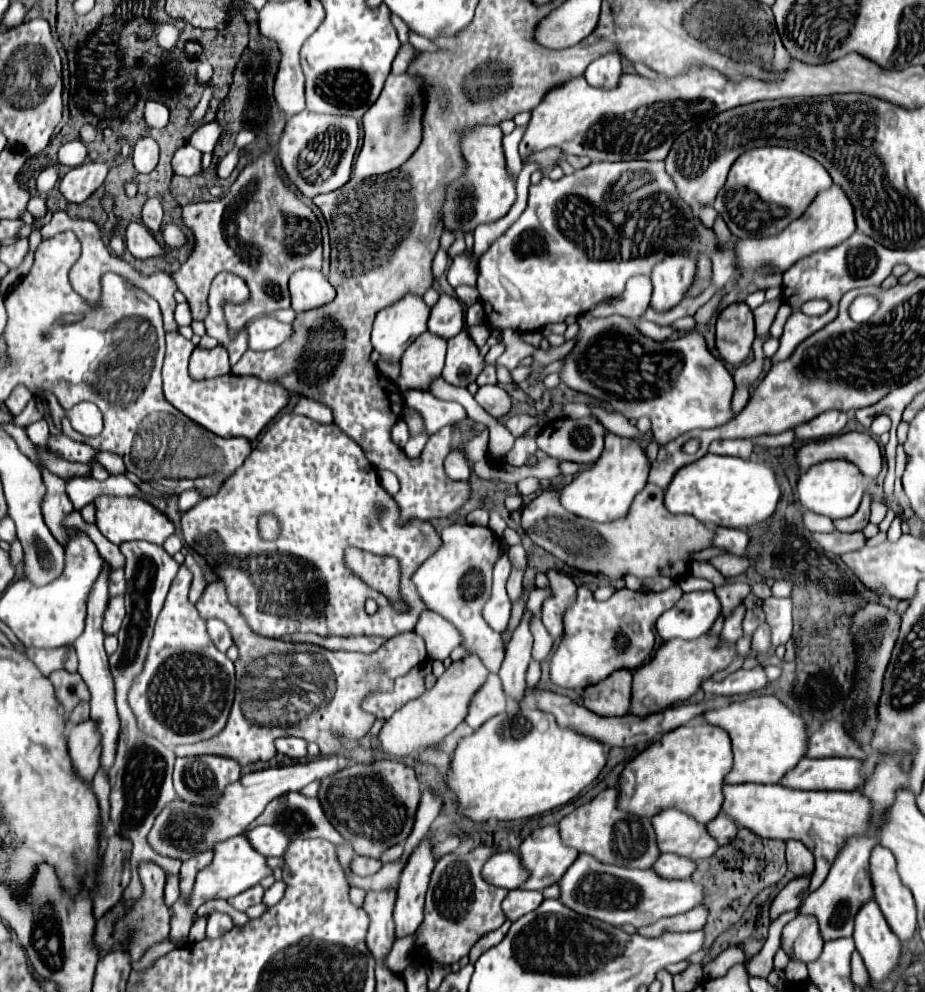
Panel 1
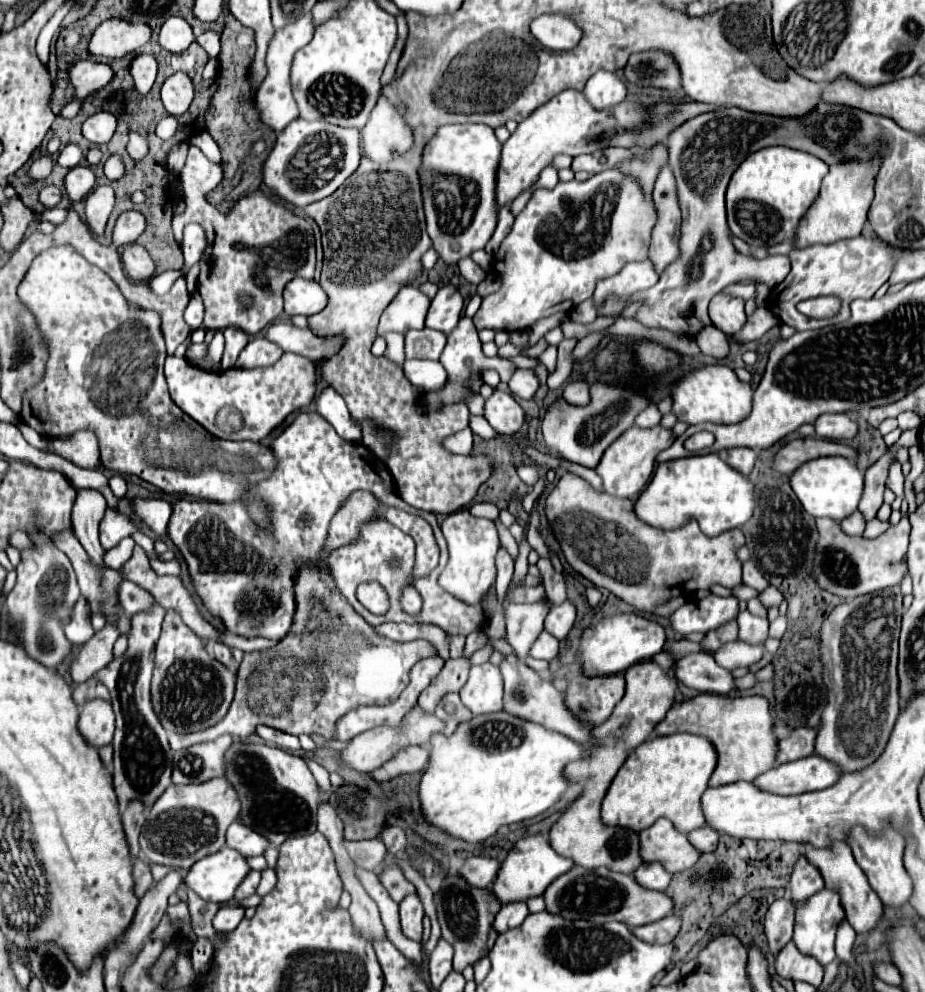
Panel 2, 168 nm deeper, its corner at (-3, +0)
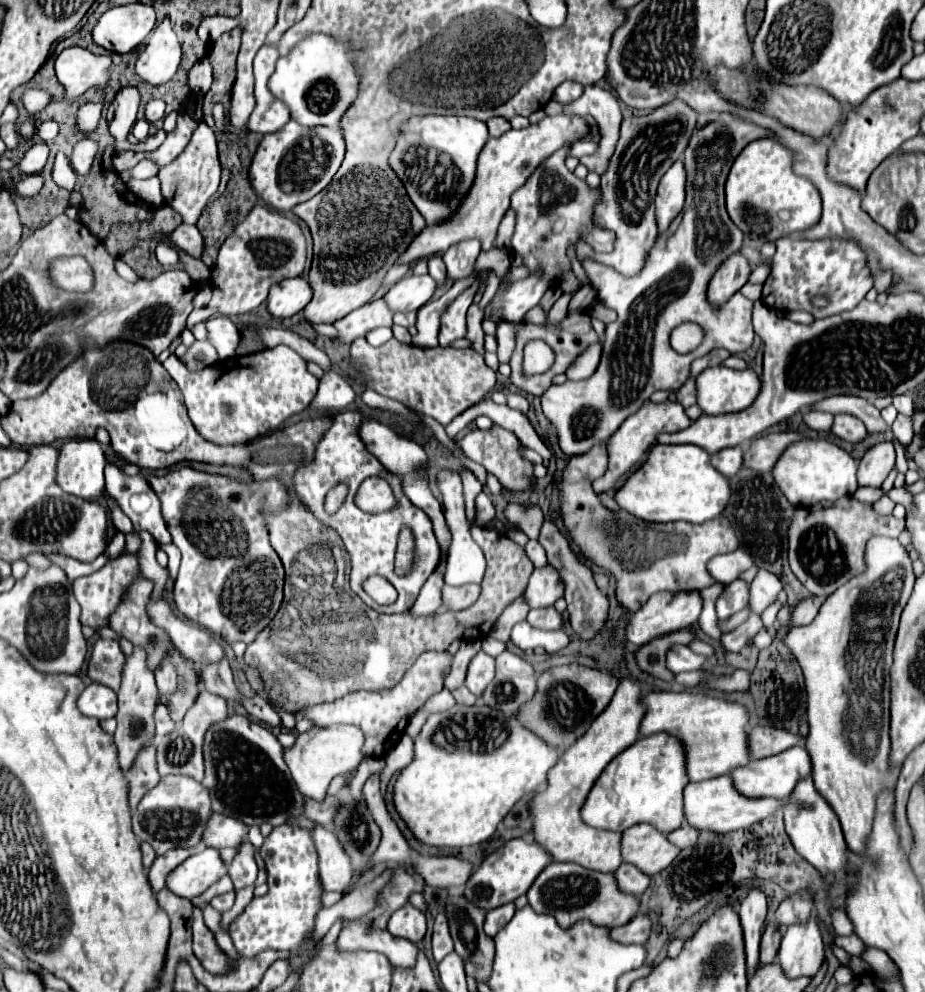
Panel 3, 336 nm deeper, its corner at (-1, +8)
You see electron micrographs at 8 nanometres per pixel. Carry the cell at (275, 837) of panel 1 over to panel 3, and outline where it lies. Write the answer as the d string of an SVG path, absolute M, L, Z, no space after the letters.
M212 814L206 830L204 830L204 846L212 848L238 848L240 842L248 838L248 828L236 818L228 818L226 814Z

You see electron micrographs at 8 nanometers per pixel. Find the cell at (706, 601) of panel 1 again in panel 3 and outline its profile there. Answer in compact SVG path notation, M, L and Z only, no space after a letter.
M734 580L734 582L730 582L728 586L724 586L722 594L720 594L718 600L716 600L718 620L726 620L728 616L732 616L732 614L736 614L738 610L746 608L748 598L750 598L750 594L748 594L746 582Z

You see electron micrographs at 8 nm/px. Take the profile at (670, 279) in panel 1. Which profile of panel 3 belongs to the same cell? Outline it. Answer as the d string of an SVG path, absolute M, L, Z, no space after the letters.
M678 160L662 176L658 192L656 192L658 232L664 232L670 226L670 222L680 214L684 206L684 184L686 184L686 172L684 172L682 160Z

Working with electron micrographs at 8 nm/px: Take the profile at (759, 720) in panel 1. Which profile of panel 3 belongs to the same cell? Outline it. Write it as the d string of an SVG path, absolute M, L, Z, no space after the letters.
M652 692L644 696L644 704L648 706L648 712L640 724L640 734L650 736L656 732L668 732L678 736L686 744L690 782L730 774L752 760L746 732L750 712L744 704L690 692Z

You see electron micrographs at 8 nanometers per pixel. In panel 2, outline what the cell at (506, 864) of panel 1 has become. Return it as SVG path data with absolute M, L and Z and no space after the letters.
M472 856L458 870L458 876L464 878L474 888L490 888L494 878L496 878L496 874L498 874L498 866L500 866L498 860Z

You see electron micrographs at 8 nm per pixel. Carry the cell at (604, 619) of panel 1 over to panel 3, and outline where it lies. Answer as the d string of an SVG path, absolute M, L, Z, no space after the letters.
M660 592L660 594L654 594L638 612L634 612L626 620L626 624L624 624L626 640L636 646L644 646L658 636L688 628L690 624L694 624L698 620L700 610L702 610L702 598L698 592Z

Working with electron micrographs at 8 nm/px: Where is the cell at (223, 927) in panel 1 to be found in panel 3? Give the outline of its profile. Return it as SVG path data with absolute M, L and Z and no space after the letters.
M228 892L228 894L222 894L222 896L216 896L212 902L212 908L216 908L218 912L226 912L234 906L234 892Z

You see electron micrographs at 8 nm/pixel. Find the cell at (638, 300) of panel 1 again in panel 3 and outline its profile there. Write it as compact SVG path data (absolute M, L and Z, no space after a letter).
M670 102L656 108L648 116L622 120L620 140L614 148L612 158L608 160L606 172L602 174L604 200L594 210L594 222L600 228L616 232L618 236L616 248L610 254L596 254L588 248L588 244L580 242L576 248L580 262L594 258L594 262L604 262L606 266L612 266L616 272L626 276L634 276L644 268L646 256L658 238L654 220L656 186L664 172L682 156L690 136L696 130L696 124L698 124L696 112L684 102Z

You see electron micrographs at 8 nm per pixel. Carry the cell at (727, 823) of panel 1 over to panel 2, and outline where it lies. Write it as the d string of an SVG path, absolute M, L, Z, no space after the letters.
M710 826L698 828L698 830L694 830L694 832L688 834L690 844L692 844L696 850L700 850L700 852L710 852L710 850L714 850L716 844L718 844L718 838L720 838L720 834L718 834L716 830L710 830Z

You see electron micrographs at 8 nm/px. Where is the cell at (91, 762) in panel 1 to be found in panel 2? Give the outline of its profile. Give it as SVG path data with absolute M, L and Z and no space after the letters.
M102 698L88 700L80 710L78 728L82 736L96 748L110 744L114 734L114 712L110 702Z

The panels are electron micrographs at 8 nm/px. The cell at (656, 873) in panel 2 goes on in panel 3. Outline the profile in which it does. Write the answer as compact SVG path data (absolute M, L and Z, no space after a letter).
M624 864L620 866L616 872L616 880L618 880L618 886L628 892L628 894L644 894L644 890L648 888L648 882L652 880L648 874L644 874L642 870L638 870L636 866L630 866L630 864Z

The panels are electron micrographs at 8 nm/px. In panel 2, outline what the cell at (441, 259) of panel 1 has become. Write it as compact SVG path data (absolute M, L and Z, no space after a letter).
M414 284L404 286L396 294L396 298L388 304L388 308L382 312L378 334L384 334L384 332L406 334L406 330L424 328L428 306L430 306L430 298L426 294L414 288Z

